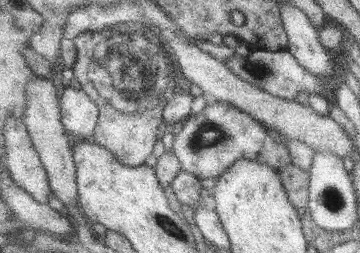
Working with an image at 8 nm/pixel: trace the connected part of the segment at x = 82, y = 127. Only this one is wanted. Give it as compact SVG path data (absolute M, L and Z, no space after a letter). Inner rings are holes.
M67 87L62 96L63 123L73 141L95 137L100 124L100 107L83 89Z

